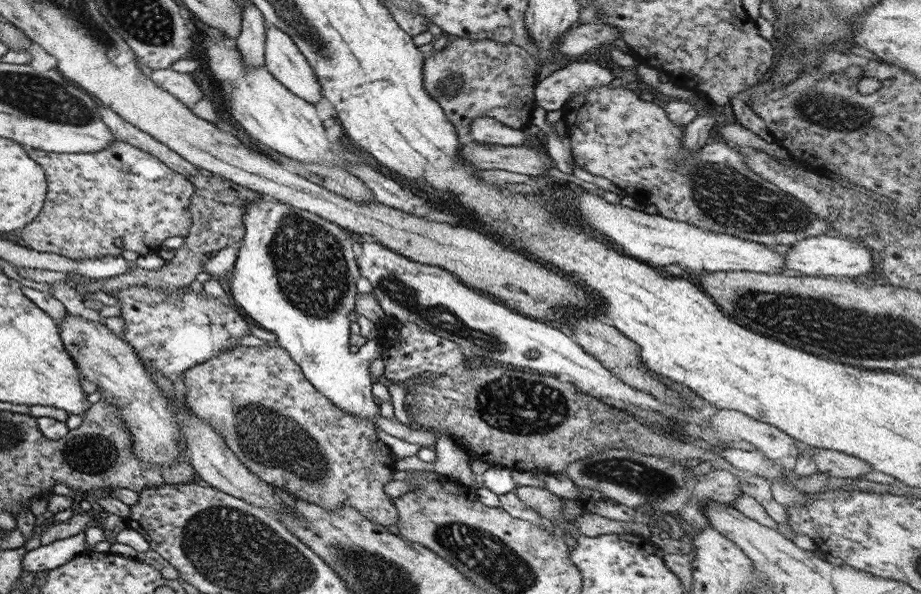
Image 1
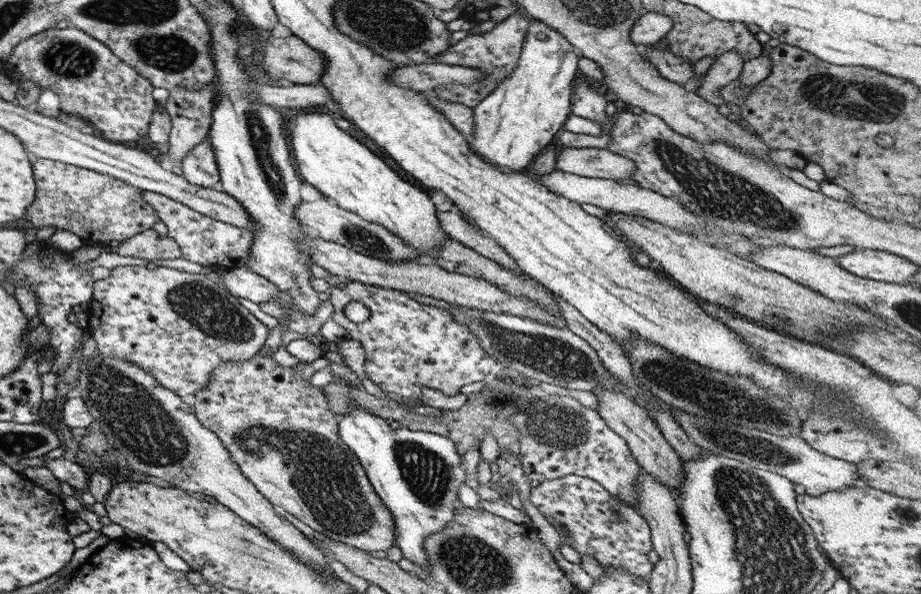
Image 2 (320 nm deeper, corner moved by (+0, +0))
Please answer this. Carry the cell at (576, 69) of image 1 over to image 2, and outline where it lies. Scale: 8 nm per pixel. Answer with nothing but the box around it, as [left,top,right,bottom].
[570,80,611,128]

